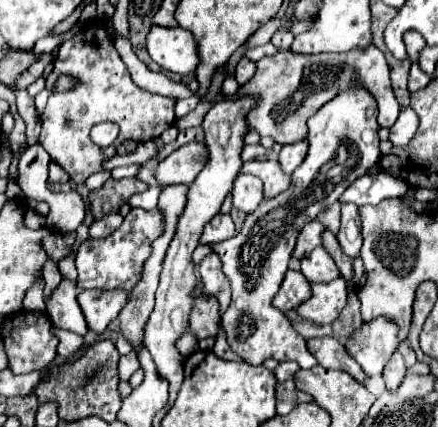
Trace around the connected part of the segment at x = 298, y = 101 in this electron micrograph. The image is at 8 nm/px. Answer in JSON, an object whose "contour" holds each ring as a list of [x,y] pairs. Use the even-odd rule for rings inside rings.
{"contour":[[[371,43],[371,45],[367,45],[367,47],[363,47],[363,49],[351,49],[351,51],[347,51],[347,53],[315,53],[315,55],[303,55],[303,53],[293,53],[293,51],[281,51],[281,53],[277,53],[277,55],[273,55],[273,57],[263,57],[261,61],[257,61],[257,73],[253,75],[253,79],[247,83],[247,85],[241,85],[239,87],[239,91],[237,91],[237,95],[233,95],[233,97],[239,97],[239,95],[259,95],[261,97],[261,103],[259,103],[259,107],[257,109],[253,109],[247,117],[249,117],[249,125],[255,129],[255,131],[259,131],[259,135],[271,135],[277,143],[281,143],[281,145],[287,145],[287,143],[297,143],[297,141],[303,141],[303,139],[307,139],[307,133],[309,133],[309,129],[307,129],[307,119],[315,113],[315,111],[319,111],[327,101],[331,101],[333,97],[337,97],[339,93],[343,93],[345,89],[349,89],[349,85],[353,85],[353,81],[359,81],[373,97],[375,97],[375,101],[377,101],[377,105],[379,105],[379,125],[381,127],[391,127],[393,123],[395,123],[395,119],[397,119],[397,115],[399,115],[399,103],[397,103],[397,99],[395,99],[395,93],[393,93],[393,89],[391,89],[391,71],[389,71],[389,65],[387,65],[387,59],[385,59],[385,55],[383,53],[379,53],[379,49]]]}

